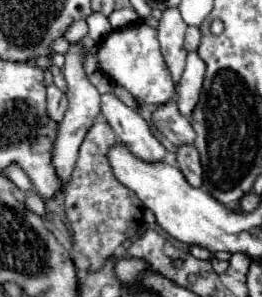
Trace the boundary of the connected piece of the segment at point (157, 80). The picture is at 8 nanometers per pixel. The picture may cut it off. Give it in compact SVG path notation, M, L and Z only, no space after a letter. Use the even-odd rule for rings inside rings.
M135 23L117 31L111 31L103 43L97 47L97 59L99 59L99 69L107 77L111 77L117 85L125 87L135 99L151 105L161 105L169 101L173 95L173 81L171 75L163 63L161 51L159 51L159 41L157 41L157 31L149 27L147 23Z

